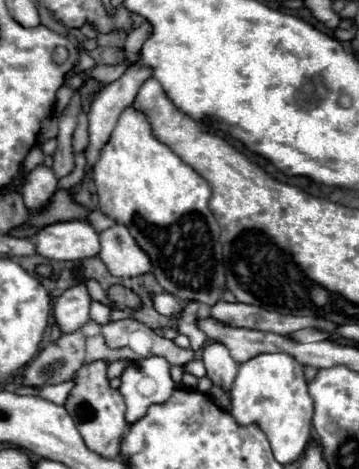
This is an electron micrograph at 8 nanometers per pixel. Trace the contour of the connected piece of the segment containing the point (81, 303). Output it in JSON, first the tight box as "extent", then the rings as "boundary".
{"extent":[55,283,91,333],"boundary":[[[85,283],[73,285],[55,301],[55,321],[63,333],[81,329],[89,321],[91,297]]]}

